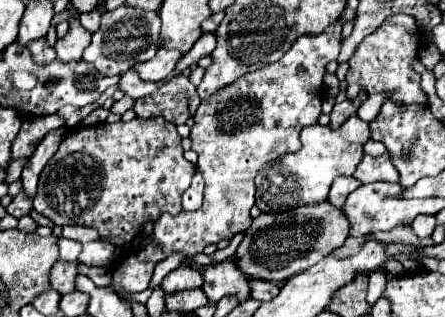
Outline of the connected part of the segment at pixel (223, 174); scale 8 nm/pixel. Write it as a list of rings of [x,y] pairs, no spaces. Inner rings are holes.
[[[337,20],[321,34],[305,34],[297,38],[279,62],[237,78],[237,82],[217,90],[199,104],[189,138],[193,142],[191,148],[199,154],[197,170],[205,178],[203,206],[195,211],[182,210],[176,216],[162,213],[153,226],[153,244],[139,250],[137,256],[127,256],[119,262],[113,270],[111,290],[121,298],[145,290],[151,282],[153,268],[175,252],[189,256],[181,262],[183,268],[197,268],[191,260],[193,254],[203,252],[209,244],[231,240],[235,234],[247,230],[251,222],[249,210],[255,204],[253,178],[267,162],[297,152],[297,148],[301,148],[299,132],[305,126],[317,124],[317,118],[321,116],[325,64],[339,56],[341,28],[343,22]]]

